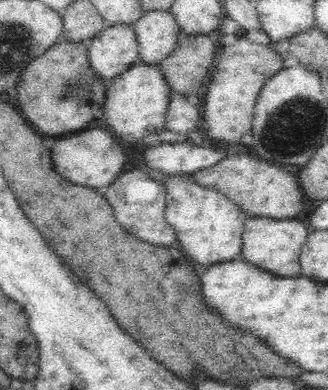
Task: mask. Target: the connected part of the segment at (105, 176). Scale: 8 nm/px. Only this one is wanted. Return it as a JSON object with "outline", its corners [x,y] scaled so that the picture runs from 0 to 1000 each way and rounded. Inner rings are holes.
{"outline":[[[284,328],[253,338],[238,336],[216,351],[186,354],[186,362],[152,359],[149,379],[159,392],[159,428],[186,454],[229,474],[293,485],[332,474],[366,444],[378,441],[375,426],[390,408],[399,377],[375,369],[332,336],[314,328]]]}

